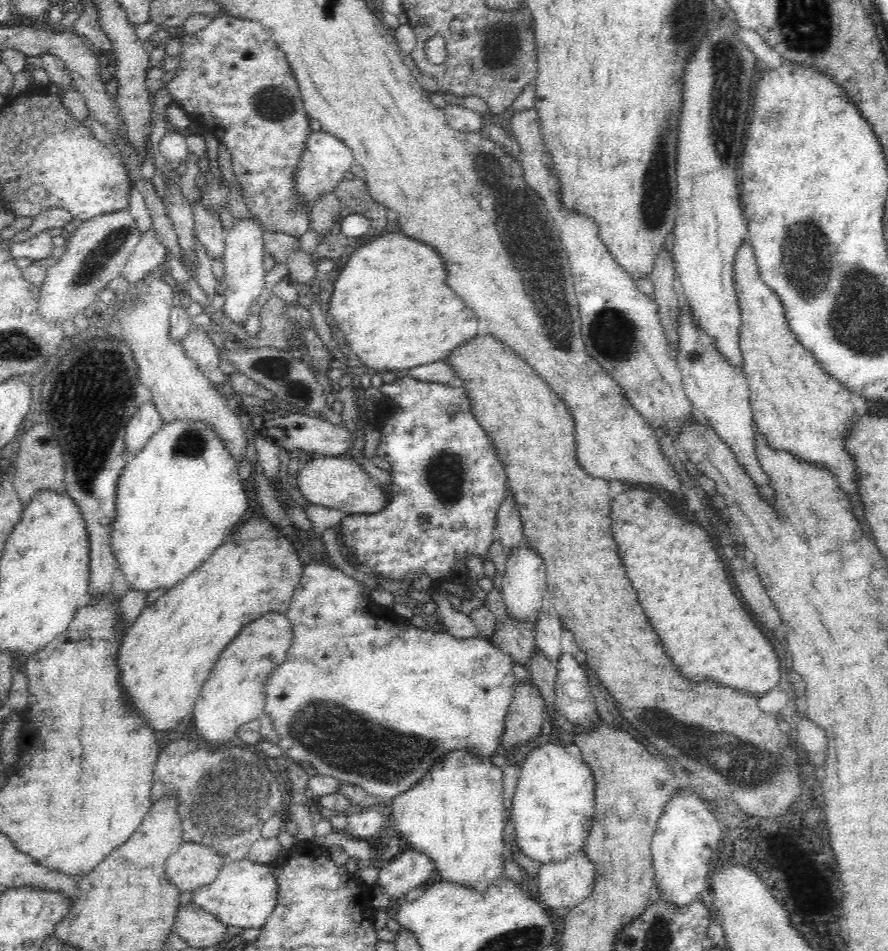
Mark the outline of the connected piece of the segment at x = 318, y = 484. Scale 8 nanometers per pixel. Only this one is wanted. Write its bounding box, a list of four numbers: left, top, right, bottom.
[297,456,389,517]

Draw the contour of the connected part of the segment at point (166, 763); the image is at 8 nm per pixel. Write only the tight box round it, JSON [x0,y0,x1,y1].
[151,736,289,863]

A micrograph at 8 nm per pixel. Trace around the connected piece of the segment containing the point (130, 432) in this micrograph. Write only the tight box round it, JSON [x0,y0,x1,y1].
[125,398,162,456]

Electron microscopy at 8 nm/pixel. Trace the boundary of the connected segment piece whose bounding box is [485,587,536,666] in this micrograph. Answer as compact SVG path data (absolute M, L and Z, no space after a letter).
M495 587L486 594L485 607L495 618L491 643L523 666L530 651L536 647L533 637L533 621L514 619L512 613L508 611L508 605L504 603L503 594Z

